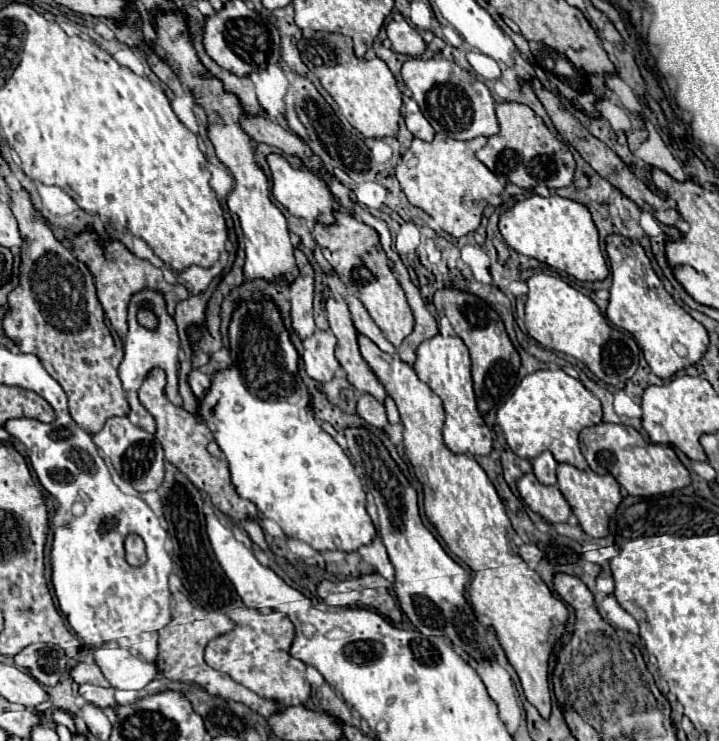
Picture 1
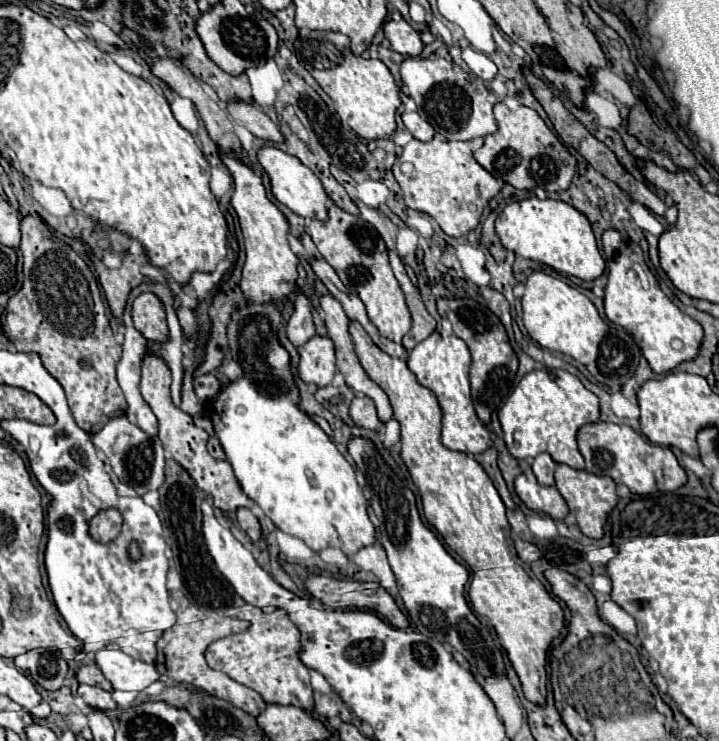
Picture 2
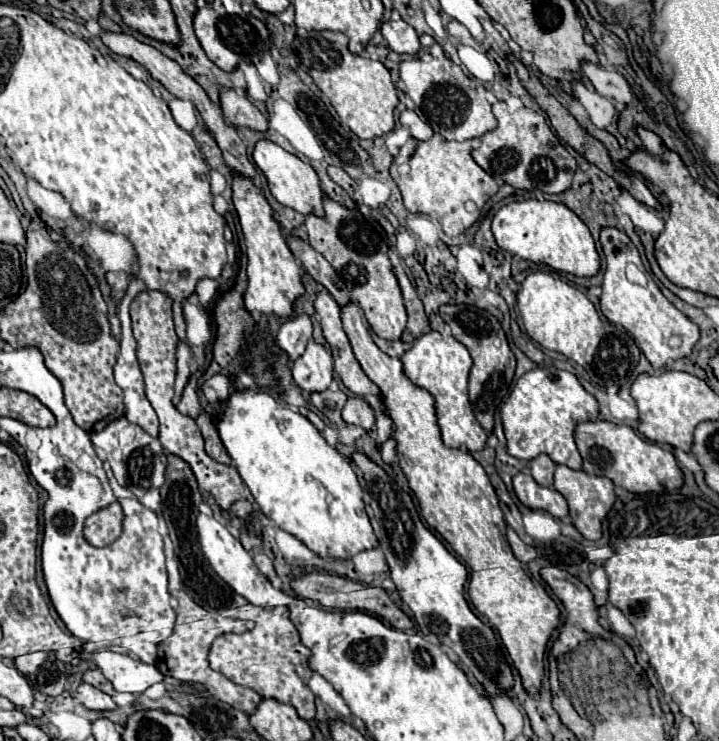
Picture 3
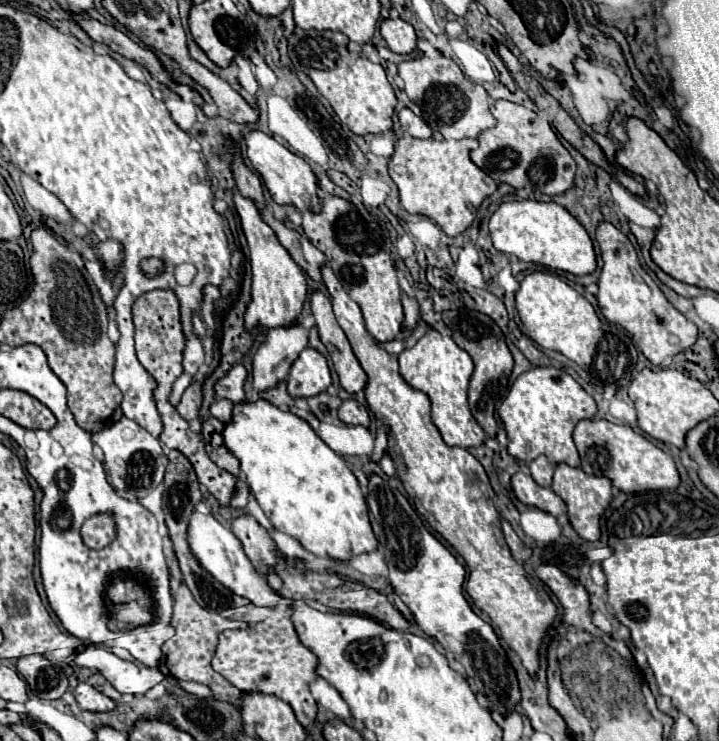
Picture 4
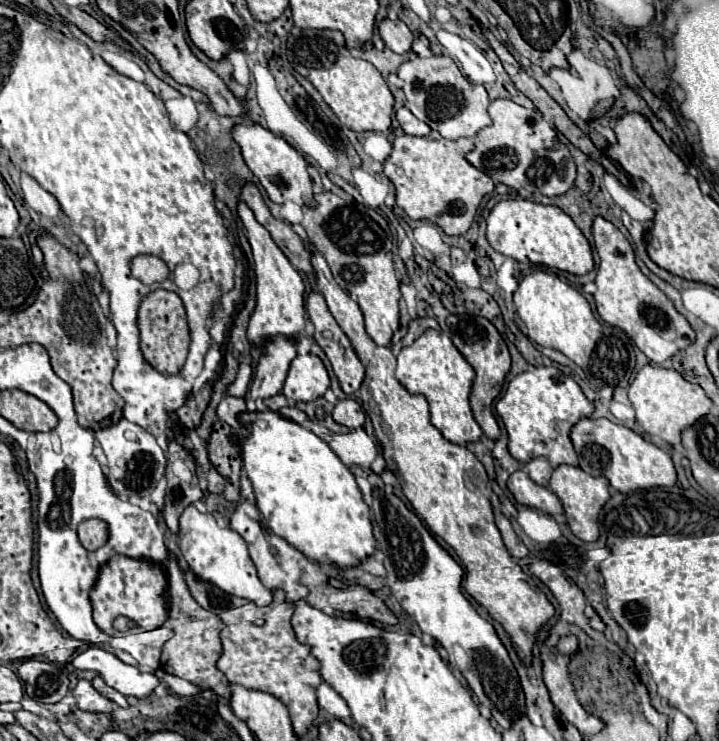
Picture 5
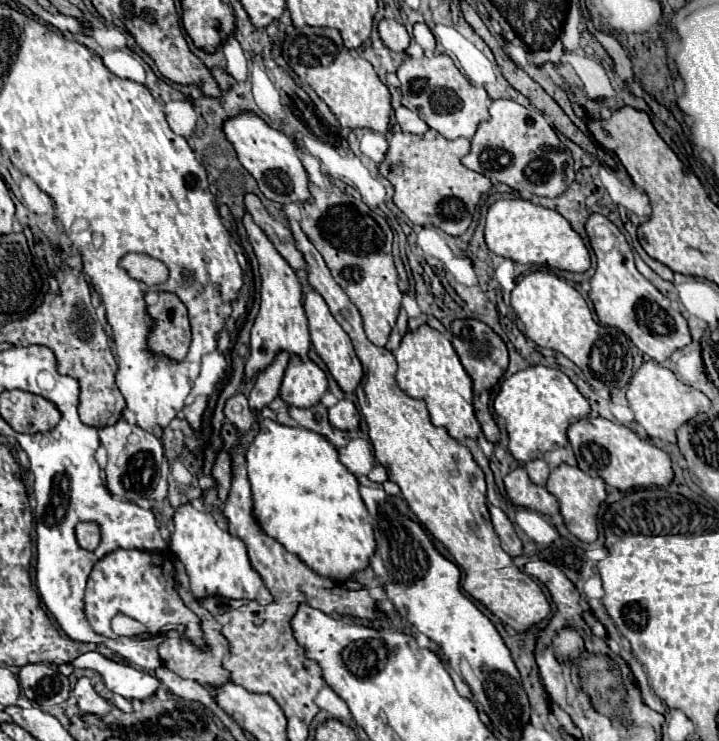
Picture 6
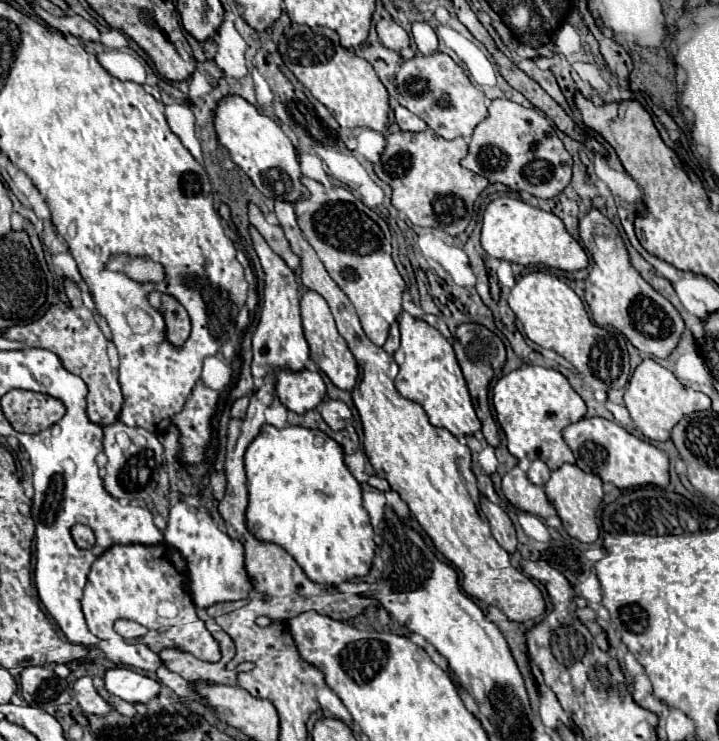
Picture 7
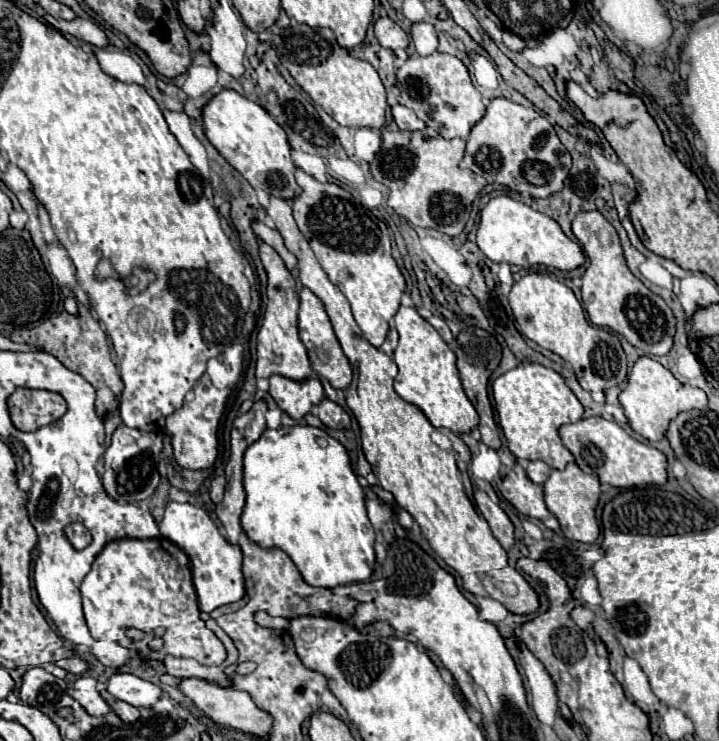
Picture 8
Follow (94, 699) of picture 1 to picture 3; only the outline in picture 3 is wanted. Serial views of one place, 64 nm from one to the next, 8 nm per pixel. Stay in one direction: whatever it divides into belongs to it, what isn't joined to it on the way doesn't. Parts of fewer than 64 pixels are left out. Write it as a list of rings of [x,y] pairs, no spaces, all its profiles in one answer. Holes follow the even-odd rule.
[[[82,682],[76,688],[76,692],[78,692],[78,700],[88,710],[114,710],[116,708],[114,700],[108,694],[104,694],[102,690],[98,690],[98,688],[94,688],[94,686],[86,684],[86,682]]]

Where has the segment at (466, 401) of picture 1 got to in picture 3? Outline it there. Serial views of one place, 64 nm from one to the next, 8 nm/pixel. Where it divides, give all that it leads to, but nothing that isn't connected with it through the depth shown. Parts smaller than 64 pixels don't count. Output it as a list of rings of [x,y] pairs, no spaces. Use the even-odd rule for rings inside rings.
[[[424,332],[410,350],[402,354],[404,374],[420,388],[428,390],[434,398],[436,420],[442,432],[442,440],[450,448],[464,448],[468,452],[482,450],[486,446],[488,434],[476,422],[472,406],[468,402],[468,374],[472,368],[472,358],[466,346],[462,346],[454,336],[442,336],[440,332]]]

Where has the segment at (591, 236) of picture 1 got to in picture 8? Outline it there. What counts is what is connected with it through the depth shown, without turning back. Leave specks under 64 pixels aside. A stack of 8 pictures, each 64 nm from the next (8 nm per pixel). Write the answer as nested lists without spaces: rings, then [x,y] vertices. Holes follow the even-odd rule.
[[[510,196],[492,198],[482,208],[476,244],[492,262],[508,262],[522,268],[544,264],[558,270],[574,270],[584,264],[582,248],[572,242],[550,216],[512,200]]]

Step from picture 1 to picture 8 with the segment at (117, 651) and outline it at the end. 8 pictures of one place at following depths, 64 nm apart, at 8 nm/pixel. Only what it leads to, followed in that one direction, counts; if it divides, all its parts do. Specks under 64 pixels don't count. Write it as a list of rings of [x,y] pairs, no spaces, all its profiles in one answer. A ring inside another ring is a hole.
[[[114,674],[108,680],[108,692],[136,708],[152,708],[162,694],[160,686],[132,674]]]

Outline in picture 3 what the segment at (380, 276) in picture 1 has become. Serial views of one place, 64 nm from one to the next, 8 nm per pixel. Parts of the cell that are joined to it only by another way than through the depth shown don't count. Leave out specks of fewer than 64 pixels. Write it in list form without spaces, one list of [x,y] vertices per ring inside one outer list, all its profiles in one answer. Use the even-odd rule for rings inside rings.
[[[330,198],[324,200],[324,212],[322,218],[314,214],[306,216],[304,226],[308,232],[308,244],[332,264],[352,300],[362,308],[370,328],[384,340],[400,340],[406,328],[406,308],[388,260],[386,232],[374,220],[364,218],[360,210],[350,210]]]

